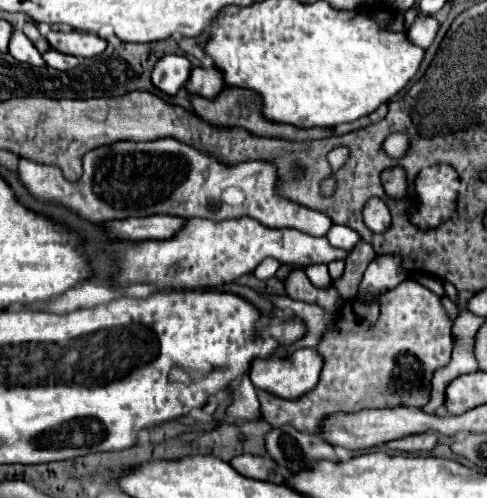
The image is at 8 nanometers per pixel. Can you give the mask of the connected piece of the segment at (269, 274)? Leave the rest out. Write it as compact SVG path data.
M266 259L266 261L262 261L262 263L256 267L256 279L260 279L260 281L272 279L274 273L278 271L278 267L280 267L280 263L278 263L276 259Z

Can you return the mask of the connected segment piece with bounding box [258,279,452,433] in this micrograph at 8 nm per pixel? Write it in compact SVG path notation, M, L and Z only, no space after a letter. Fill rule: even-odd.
M414 279L402 281L368 303L348 301L316 345L318 355L324 359L318 385L298 399L282 399L268 391L258 391L262 419L272 427L292 425L302 433L318 433L320 419L336 411L398 405L422 407L430 401L432 371L450 361L450 329L452 323L440 309L440 297ZM348 377L356 377L360 383L350 385Z

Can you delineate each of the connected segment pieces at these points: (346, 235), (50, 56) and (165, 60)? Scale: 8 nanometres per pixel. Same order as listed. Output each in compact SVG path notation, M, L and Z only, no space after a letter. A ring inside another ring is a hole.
M332 225L326 237L334 247L342 247L342 249L352 249L360 241L360 235L346 225Z
M48 49L46 53L42 53L42 59L46 61L46 65L50 65L54 69L60 69L60 71L66 71L66 69L72 69L72 67L78 65L78 57L58 53L56 49Z
M166 55L156 63L152 83L164 93L174 95L190 77L190 69L190 61L184 55Z

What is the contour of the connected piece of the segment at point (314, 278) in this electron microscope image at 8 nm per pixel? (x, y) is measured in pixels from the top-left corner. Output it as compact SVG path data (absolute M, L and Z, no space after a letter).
M308 265L304 271L306 271L308 279L310 279L314 285L318 285L318 287L328 287L328 285L332 283L326 265Z

